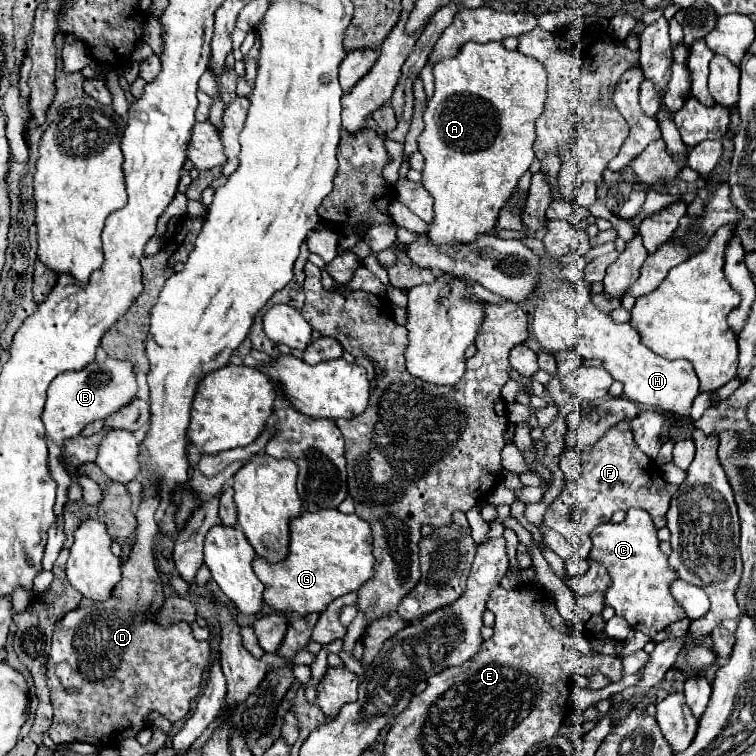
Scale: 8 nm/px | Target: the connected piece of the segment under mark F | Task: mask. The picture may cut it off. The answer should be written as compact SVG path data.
M631 420L613 426L587 454L571 448L561 452L559 468L565 474L565 486L547 508L543 522L557 530L573 548L583 548L581 554L589 548L591 530L609 522L617 510L627 512L629 508L641 508L651 514L657 528L665 526L665 512L673 492L667 492L667 484L661 486L653 482L653 462L637 448L629 424Z

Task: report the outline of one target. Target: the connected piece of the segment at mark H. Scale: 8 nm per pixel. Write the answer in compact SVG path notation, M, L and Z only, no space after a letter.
M585 280L575 286L569 282L557 282L557 286L559 288L543 294L541 304L535 306L533 312L531 328L539 346L551 354L573 350L581 358L599 358L613 380L623 382L625 396L629 400L687 418L693 400L699 394L699 380L693 372L693 366L687 360L669 362L657 356L645 344L641 344L635 328L629 324L615 324L593 304L591 282Z

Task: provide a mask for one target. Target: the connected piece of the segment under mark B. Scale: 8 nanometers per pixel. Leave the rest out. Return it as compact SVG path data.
M107 358L105 362L99 364L91 362L79 372L63 372L53 380L47 392L45 410L41 414L41 420L47 430L45 434L63 450L65 442L79 436L89 422L103 420L105 416L113 414L117 408L125 406L135 396L137 396L137 382L133 366L129 362Z

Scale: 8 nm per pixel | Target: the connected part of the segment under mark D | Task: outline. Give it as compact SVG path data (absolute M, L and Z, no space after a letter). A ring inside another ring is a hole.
M155 494L141 498L135 510L135 546L131 548L127 562L121 566L123 576L113 588L113 594L105 602L93 602L91 606L67 612L55 624L53 644L47 658L47 686L53 704L53 724L49 728L49 736L55 744L89 742L99 748L111 748L125 738L135 738L137 732L147 726L147 716L153 710L161 712L169 722L185 718L191 708L191 700L201 690L211 658L209 642L195 640L187 622L177 622L169 628L157 622L157 612L165 600L153 558L155 536L159 532L155 522L159 502L161 498Z

